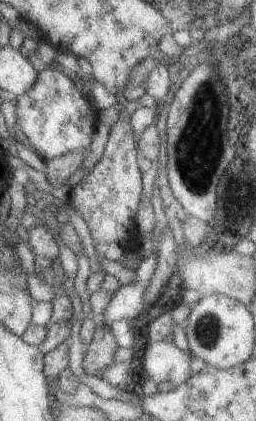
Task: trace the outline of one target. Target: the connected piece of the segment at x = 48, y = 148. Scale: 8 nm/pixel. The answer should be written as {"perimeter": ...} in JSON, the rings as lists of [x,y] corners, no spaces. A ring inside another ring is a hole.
{"perimeter":[[[56,69],[38,71],[34,84],[16,98],[16,124],[42,160],[47,161],[70,152],[87,152],[98,127],[98,108],[91,97],[85,98],[69,74]]]}

